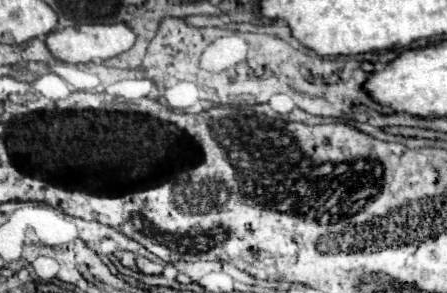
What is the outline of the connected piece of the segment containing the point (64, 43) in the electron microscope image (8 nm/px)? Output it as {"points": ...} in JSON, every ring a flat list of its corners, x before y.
{"points":[[81,24,65,30,55,30,45,38,45,44,55,60,67,64,87,64,87,62,105,62,125,50,135,42,135,34,127,24]]}

